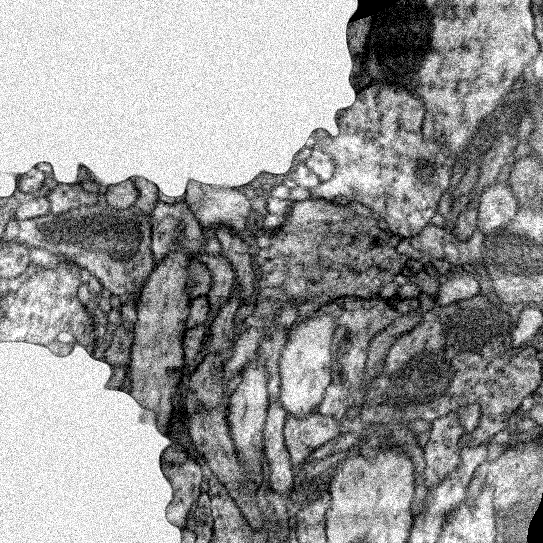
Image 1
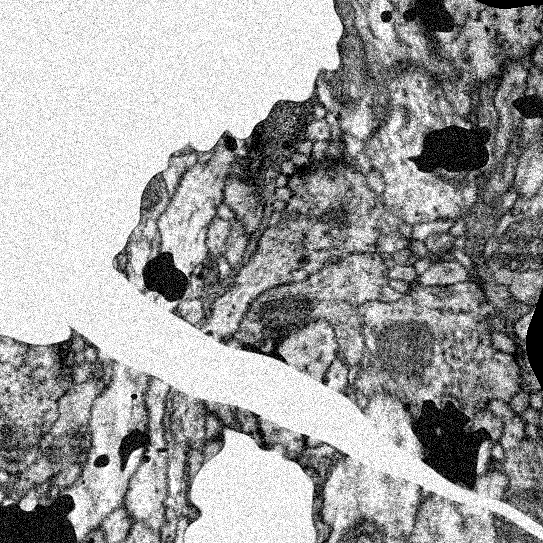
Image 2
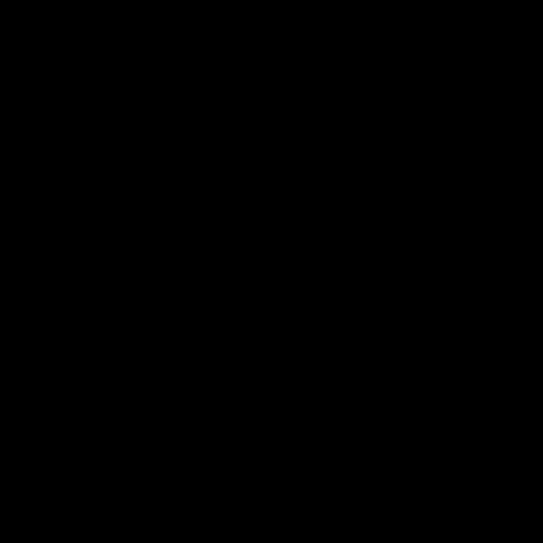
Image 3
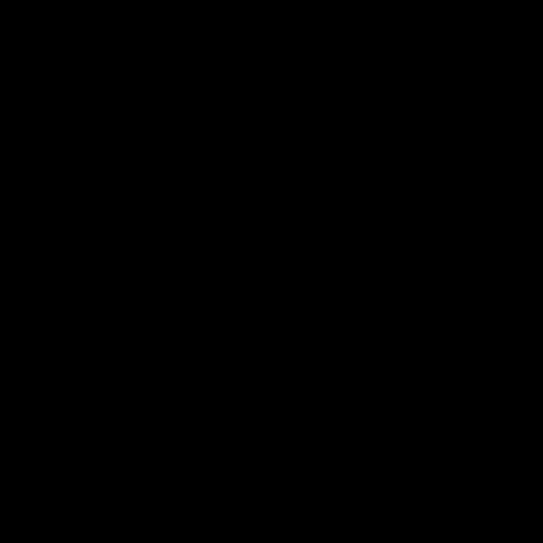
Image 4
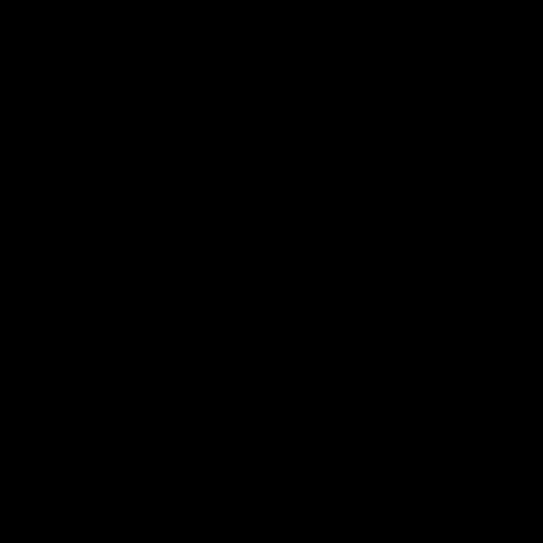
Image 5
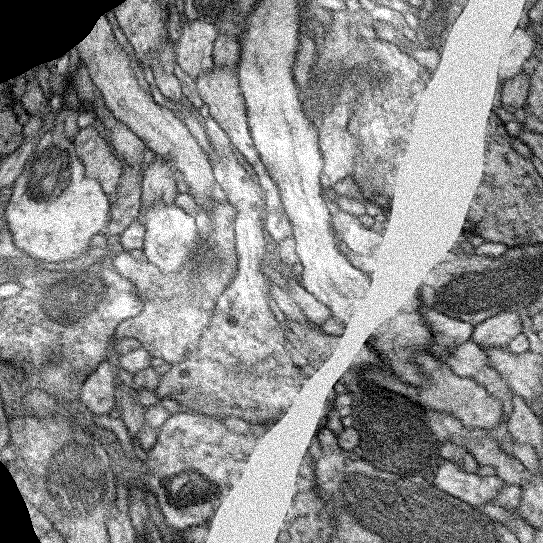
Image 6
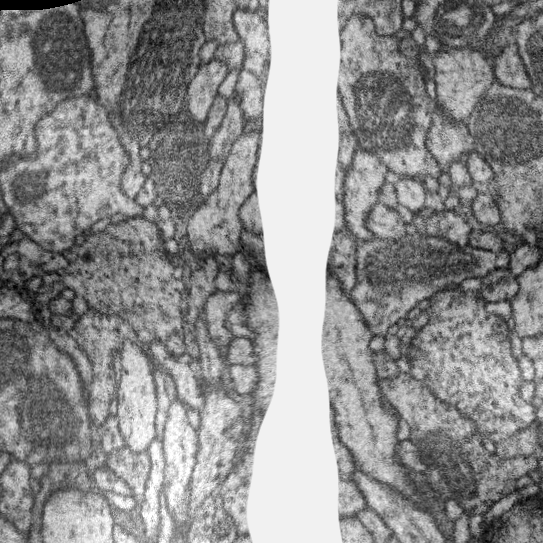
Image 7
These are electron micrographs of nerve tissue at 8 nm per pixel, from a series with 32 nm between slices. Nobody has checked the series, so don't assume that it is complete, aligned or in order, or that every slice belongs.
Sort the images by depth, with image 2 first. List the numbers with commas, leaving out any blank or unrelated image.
2, 6, 7, 1

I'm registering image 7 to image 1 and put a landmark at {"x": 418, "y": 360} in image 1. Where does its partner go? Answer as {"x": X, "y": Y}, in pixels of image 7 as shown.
{"x": 51, "y": 390}

